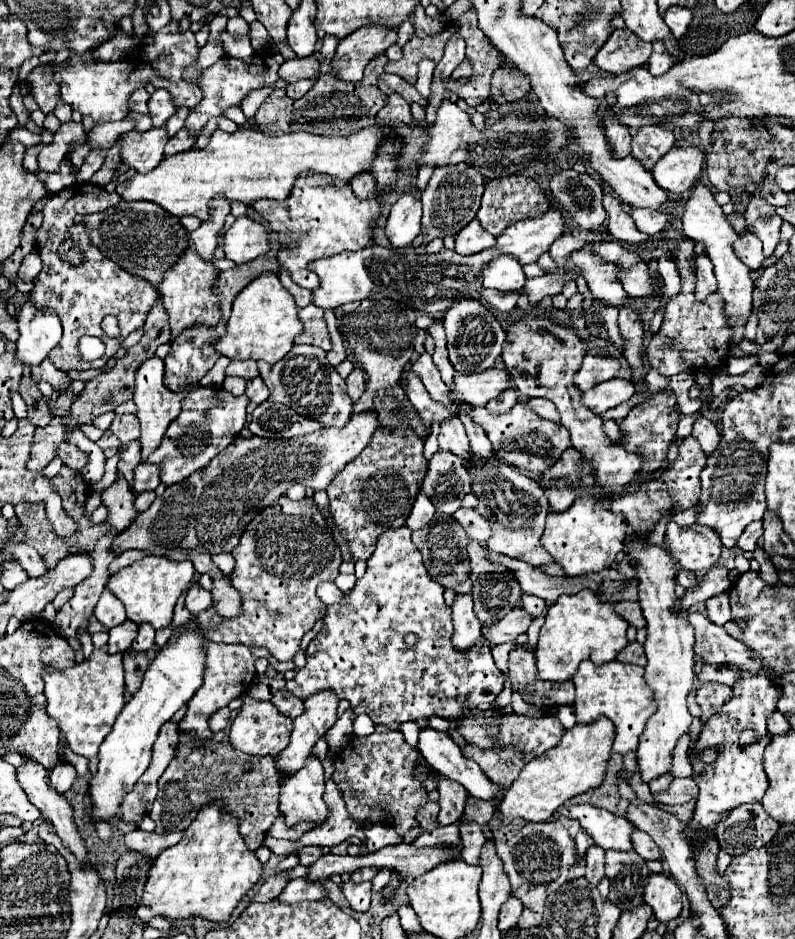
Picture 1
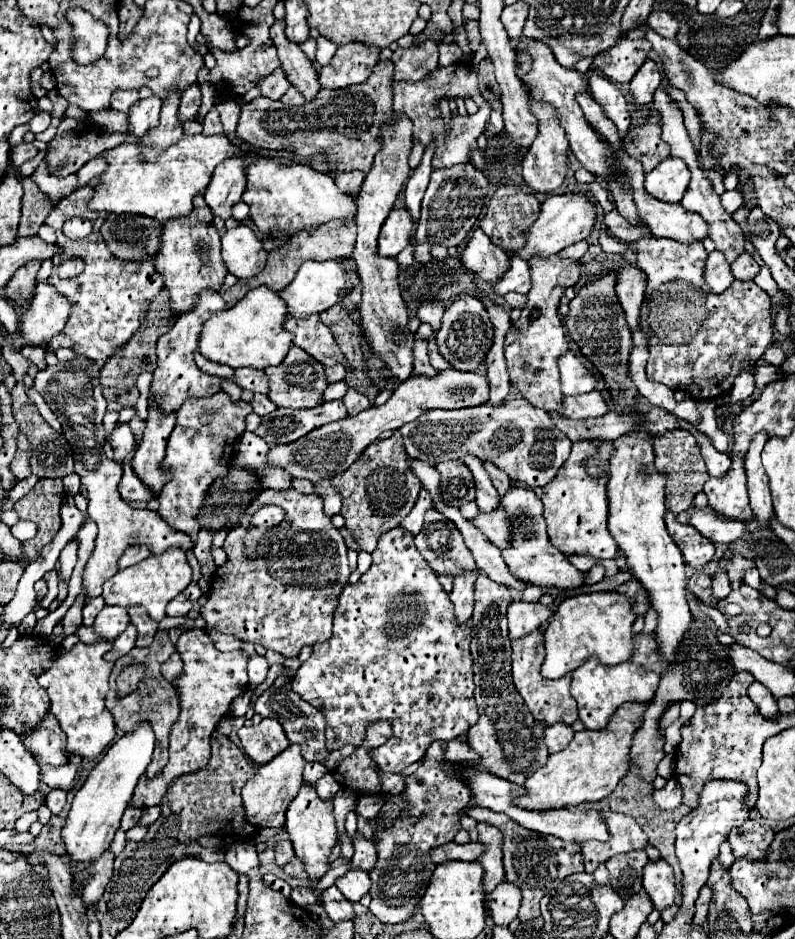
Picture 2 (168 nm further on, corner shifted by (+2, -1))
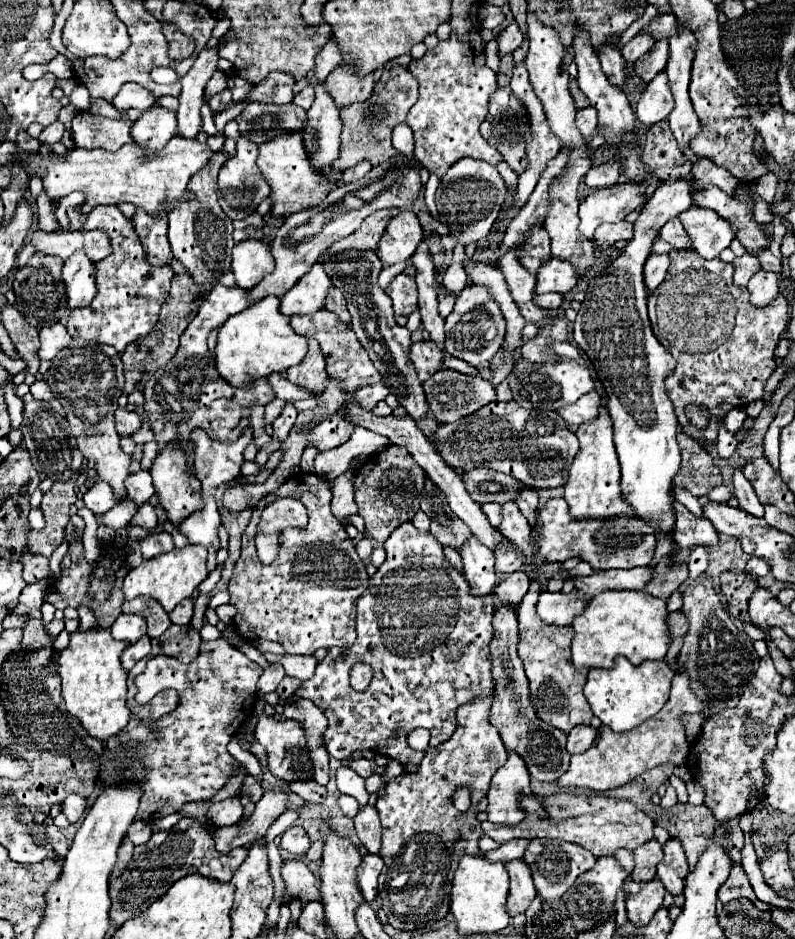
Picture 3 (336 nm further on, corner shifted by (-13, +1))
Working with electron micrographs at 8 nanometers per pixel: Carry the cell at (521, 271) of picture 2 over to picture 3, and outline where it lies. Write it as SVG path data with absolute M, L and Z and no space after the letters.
M551 259L537 273L537 293L561 293L567 295L579 285L581 275L575 267L561 259Z

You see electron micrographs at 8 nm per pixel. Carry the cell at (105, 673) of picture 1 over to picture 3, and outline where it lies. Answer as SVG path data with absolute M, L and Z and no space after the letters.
M89 629L75 631L69 635L69 645L59 651L59 675L63 679L63 699L67 703L67 711L75 715L81 725L95 739L109 739L117 735L127 723L131 711L127 709L127 671L121 667L121 653L129 643L115 641L109 629Z

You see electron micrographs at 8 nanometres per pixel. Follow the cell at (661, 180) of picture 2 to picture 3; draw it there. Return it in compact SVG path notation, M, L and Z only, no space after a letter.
M687 179L665 181L641 207L633 239L625 251L599 275L587 281L585 299L573 325L575 343L587 353L599 381L607 393L607 411L615 425L615 447L621 463L623 499L647 523L659 527L657 535L671 539L673 531L673 491L671 483L679 471L681 453L677 445L677 417L665 389L665 377L675 371L673 355L659 343L647 317L649 291L643 283L643 265L663 223L687 211L691 201L691 183Z

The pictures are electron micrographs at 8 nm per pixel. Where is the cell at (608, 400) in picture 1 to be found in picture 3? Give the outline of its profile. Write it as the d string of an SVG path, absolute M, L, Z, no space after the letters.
M591 391L587 395L579 397L575 403L571 403L567 407L561 407L559 409L559 415L565 419L567 429L575 433L581 423L587 423L587 421L591 421L591 419L597 417L599 405L601 405L599 393L597 391Z

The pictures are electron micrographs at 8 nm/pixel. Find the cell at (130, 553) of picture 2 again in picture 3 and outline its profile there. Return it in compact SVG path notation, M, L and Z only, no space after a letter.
M165 531L161 533L153 533L149 535L147 539L141 541L141 553L143 553L143 559L151 559L151 557L157 557L161 553L167 553L173 549L173 537Z

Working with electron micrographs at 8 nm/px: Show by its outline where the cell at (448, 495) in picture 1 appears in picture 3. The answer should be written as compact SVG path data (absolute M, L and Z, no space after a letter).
M479 467L473 471L467 471L463 475L465 489L477 503L509 503L517 501L519 491L525 487L525 483L517 481L511 475L487 471L487 467Z

